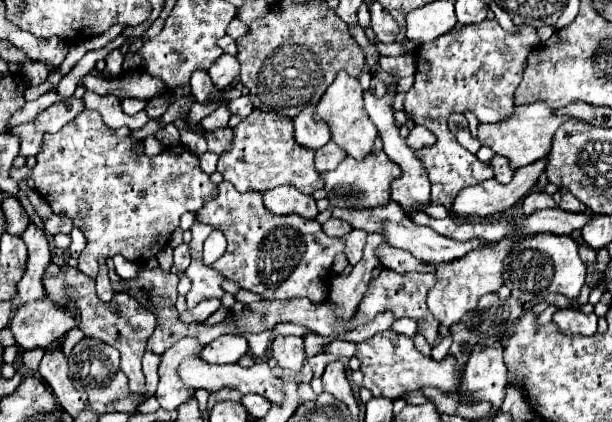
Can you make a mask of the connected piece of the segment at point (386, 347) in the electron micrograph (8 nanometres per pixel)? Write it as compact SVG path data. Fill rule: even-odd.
M386 330L380 334L374 334L372 338L358 342L356 344L358 352L356 358L362 362L362 374L364 374L364 386L374 394L374 396L382 396L388 400L398 400L408 392L416 392L422 390L426 386L438 388L442 392L448 394L460 394L460 386L462 386L462 376L456 372L456 358L454 356L446 356L444 360L436 362L430 356L422 356L416 346L414 340Z

